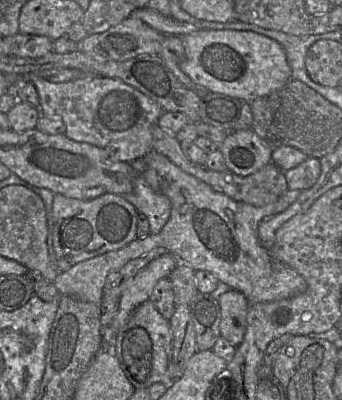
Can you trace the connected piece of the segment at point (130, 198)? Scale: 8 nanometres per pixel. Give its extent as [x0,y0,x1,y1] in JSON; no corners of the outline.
[121,157,171,234]

